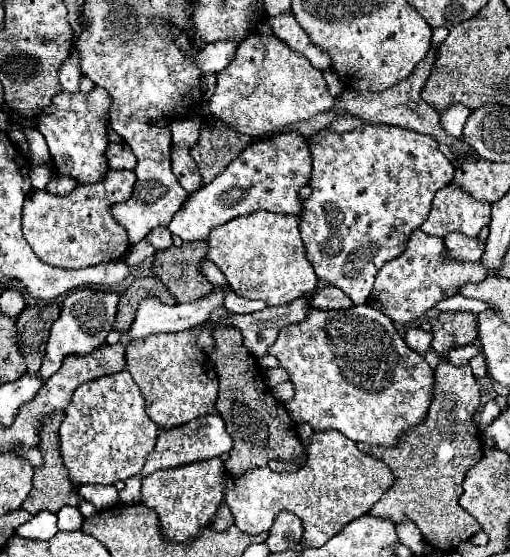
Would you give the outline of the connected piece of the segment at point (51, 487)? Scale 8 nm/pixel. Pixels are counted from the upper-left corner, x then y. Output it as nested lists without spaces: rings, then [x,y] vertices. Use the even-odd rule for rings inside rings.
[[[55,411],[55,415],[49,415],[43,419],[43,425],[41,425],[41,431],[39,431],[39,451],[43,455],[43,465],[35,469],[35,475],[33,475],[33,489],[29,493],[29,497],[25,499],[25,503],[21,505],[25,511],[29,511],[31,515],[39,513],[39,511],[51,511],[51,513],[59,513],[61,507],[65,505],[79,505],[81,503],[81,497],[79,493],[73,489],[73,483],[69,481],[67,473],[65,473],[65,467],[63,467],[63,459],[59,455],[59,425],[63,421],[63,413]]]

